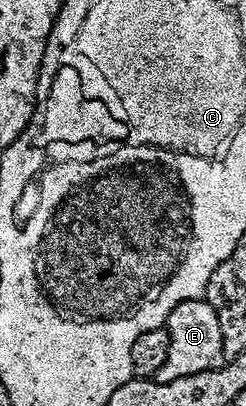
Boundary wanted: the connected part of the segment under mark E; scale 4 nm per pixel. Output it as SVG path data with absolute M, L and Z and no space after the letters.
M200 297L176 304L176 308L172 308L172 312L166 318L164 329L168 332L170 343L168 360L164 360L164 365L160 367L156 376L158 381L171 382L181 378L190 380L200 372L220 369L224 365L218 308L213 301Z

